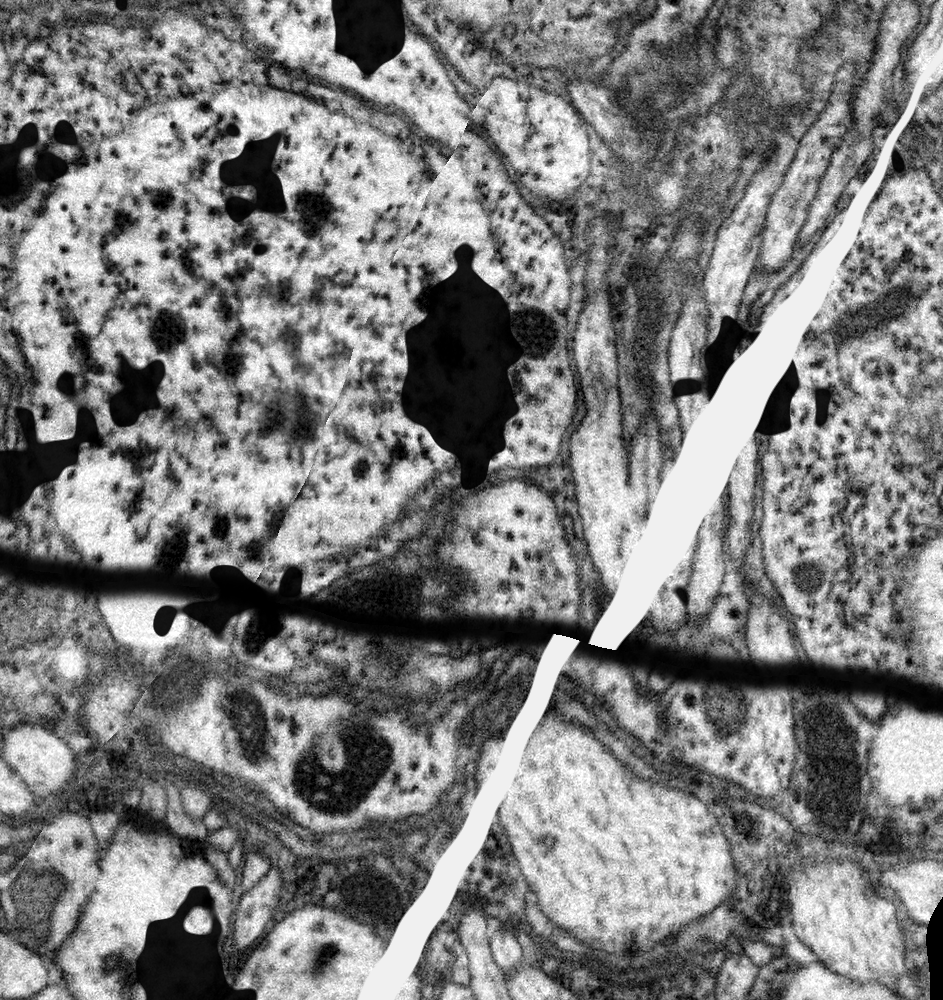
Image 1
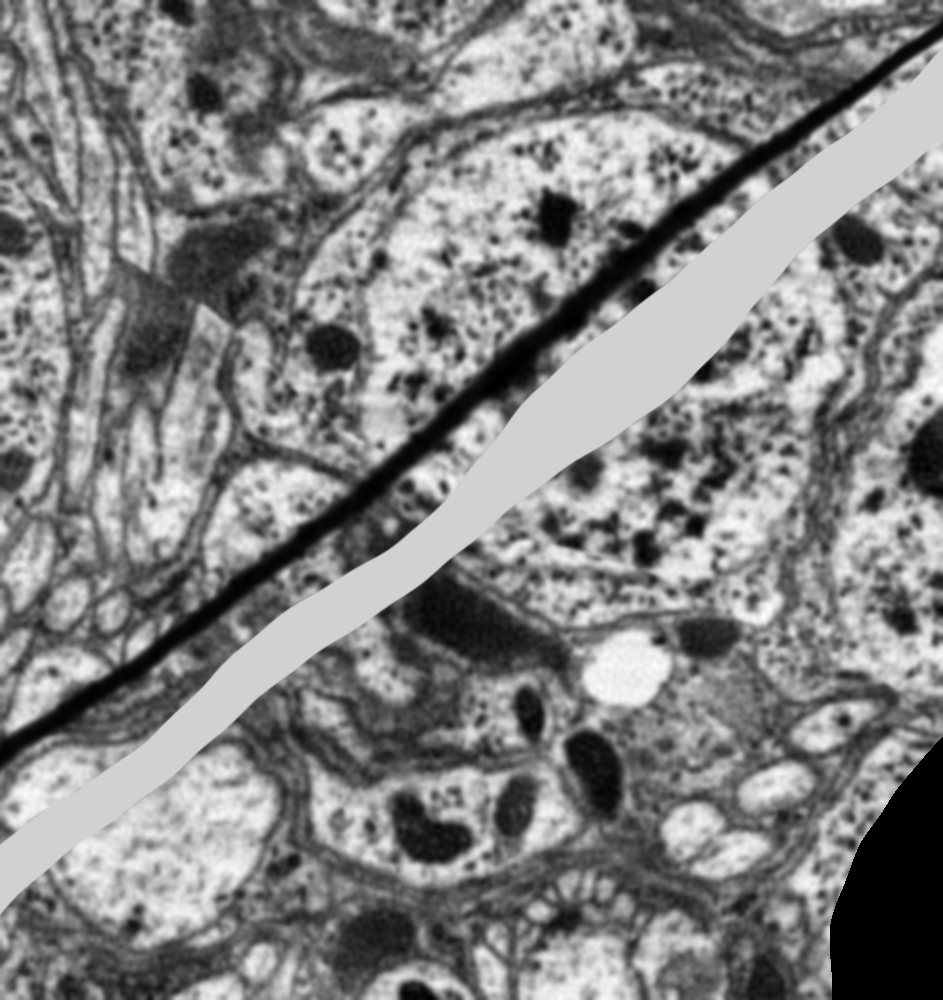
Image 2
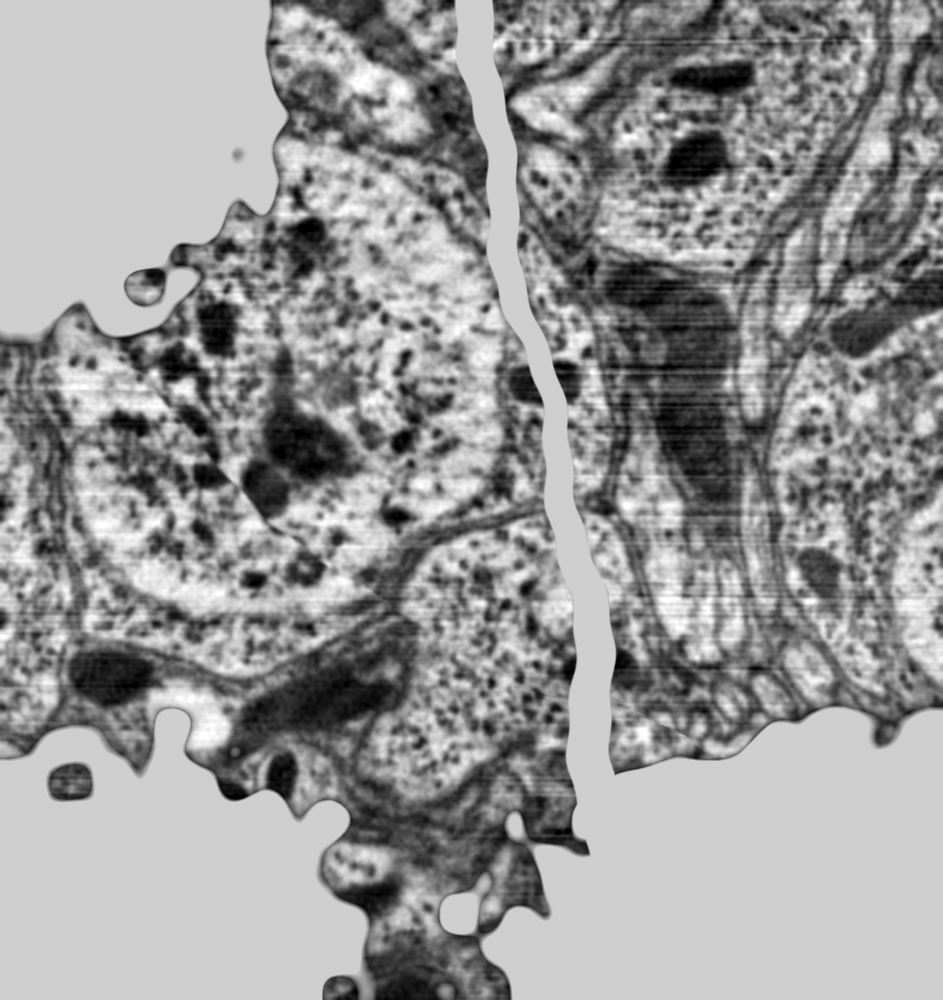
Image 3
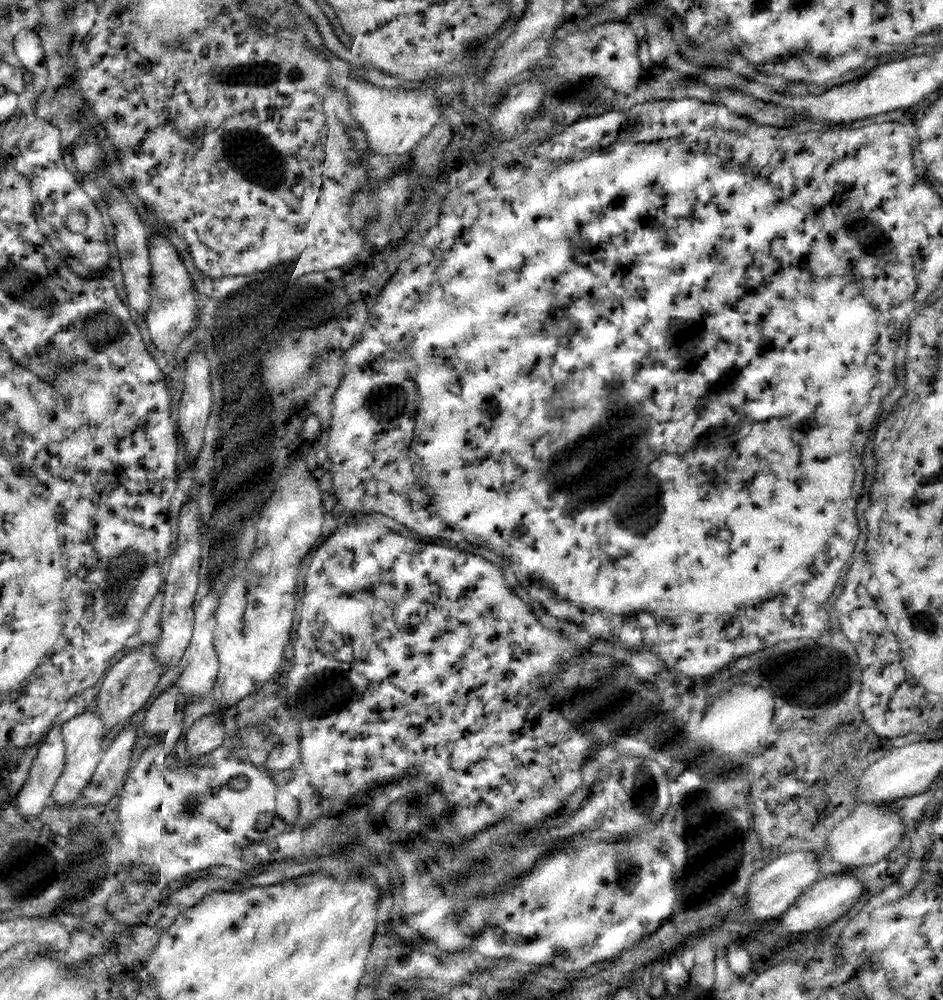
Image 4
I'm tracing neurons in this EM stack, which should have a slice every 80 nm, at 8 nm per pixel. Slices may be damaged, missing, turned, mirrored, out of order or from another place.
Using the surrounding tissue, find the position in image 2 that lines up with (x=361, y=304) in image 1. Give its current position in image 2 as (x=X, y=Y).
(x=494, y=306)

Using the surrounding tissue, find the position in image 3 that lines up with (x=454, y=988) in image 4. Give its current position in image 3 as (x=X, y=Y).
(x=469, y=986)

